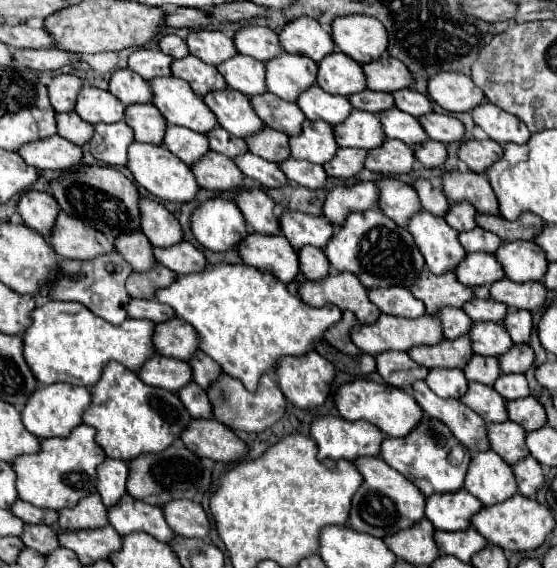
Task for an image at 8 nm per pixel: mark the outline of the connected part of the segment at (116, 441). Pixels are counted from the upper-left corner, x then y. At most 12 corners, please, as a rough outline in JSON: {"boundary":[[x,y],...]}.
{"boundary":[[107,362],[83,424],[107,458],[171,446],[179,396]]}

